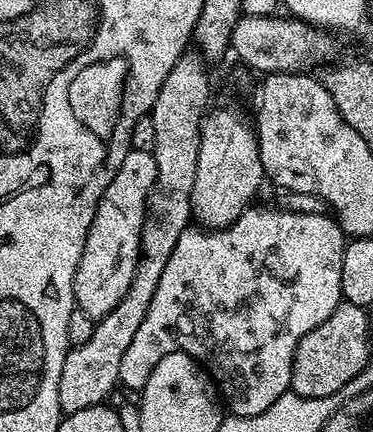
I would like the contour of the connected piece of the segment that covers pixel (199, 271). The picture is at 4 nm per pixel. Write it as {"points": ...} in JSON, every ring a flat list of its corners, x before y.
{"points":[[250,206,233,224,216,230,206,230,200,226,190,226,179,234,179,242,175,242,175,250,171,250,171,259,163,266,163,278,159,278,159,286,155,286,155,298,151,298,151,306,147,306,147,314,139,325,135,338,131,338,131,346,127,346,123,354,123,362,119,362,119,381,129,388,140,390,144,388,147,378,151,378,151,370,163,358,172,352,186,352,213,378,228,411,234,416,254,416,263,414,271,402,278,400,284,392,290,391,291,366,295,358,295,346,303,338,303,334,311,334,319,322,327,322,337,304,342,303,341,275,343,274,343,254,347,237,341,231,341,225,329,214,299,214,286,212,281,206,276,208,257,208]]}

